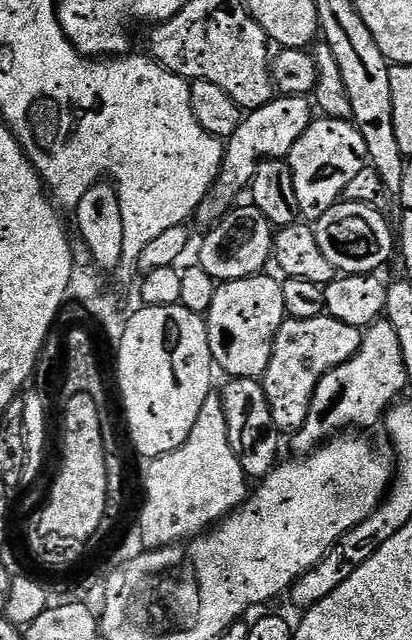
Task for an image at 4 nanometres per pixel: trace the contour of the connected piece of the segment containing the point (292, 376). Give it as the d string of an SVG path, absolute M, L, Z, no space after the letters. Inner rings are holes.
M327 313L310 320L285 317L278 328L272 359L262 379L274 424L281 432L299 430L310 412L314 388L320 378L354 357L361 337L361 327L342 324L342 320L330 318Z

